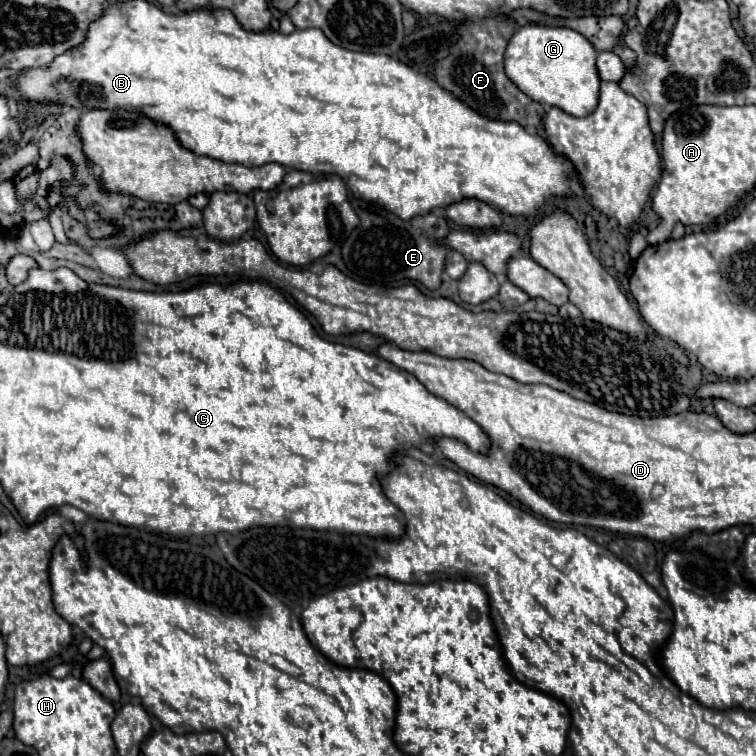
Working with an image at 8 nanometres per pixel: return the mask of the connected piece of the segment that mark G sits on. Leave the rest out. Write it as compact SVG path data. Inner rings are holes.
M526 24L514 32L514 36L508 42L506 54L504 54L504 66L508 72L508 78L532 100L548 106L556 106L564 110L570 116L588 116L594 112L598 104L598 92L600 92L600 76L596 68L596 50L580 32L572 32L572 28L550 28L550 26L538 26L538 24Z

